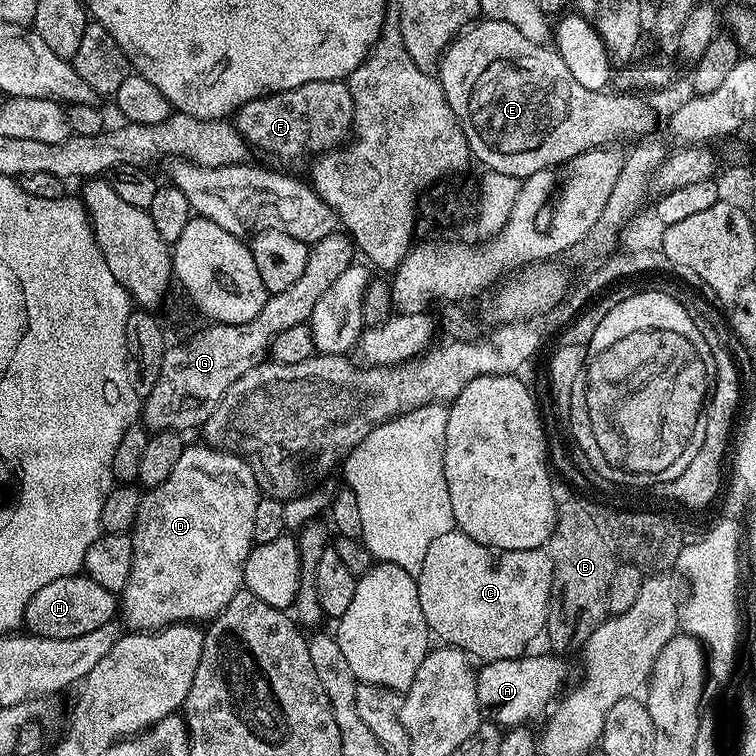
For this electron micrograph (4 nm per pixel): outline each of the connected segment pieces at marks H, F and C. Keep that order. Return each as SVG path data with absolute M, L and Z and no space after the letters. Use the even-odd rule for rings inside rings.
M77 574L58 578L47 586L42 586L30 598L30 606L26 606L24 624L33 636L46 638L78 638L78 634L90 634L90 630L98 630L98 626L106 626L106 622L114 619L118 612L117 593L106 590L106 586L98 586L86 574Z
M323 80L306 82L302 86L294 86L294 90L282 90L269 96L260 96L254 102L246 102L246 106L234 113L234 123L245 142L255 151L257 148L276 160L300 160L303 156L311 157L335 149L353 131L353 114L354 102L350 98L347 83L343 80Z
M453 530L450 534L440 535L430 546L430 550L426 550L426 558L422 558L422 570L415 577L418 586L418 602L422 602L422 614L428 623L429 633L435 639L436 636L440 639L437 641L453 648L459 648L461 652L469 657L475 658L477 656L477 661L512 660L516 656L525 655L529 651L527 648L531 646L532 639L539 632L541 635L545 631L548 622L548 609L552 606L552 559L548 557L547 551L535 548L534 550L495 552L491 548L474 542L474 538L470 538L466 533Z

